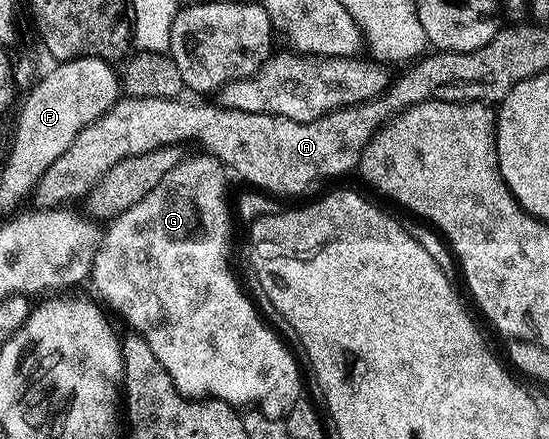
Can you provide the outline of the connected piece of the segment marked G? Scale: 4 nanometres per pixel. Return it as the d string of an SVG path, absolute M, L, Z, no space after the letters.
M198 156L180 159L136 205L108 224L111 226L102 234L89 281L99 292L98 300L115 312L132 334L143 337L181 396L257 407L267 417L282 419L293 403L301 400L301 367L279 342L278 333L260 317L254 300L243 294L231 270L233 209L229 201L227 205L228 170L213 156Z

